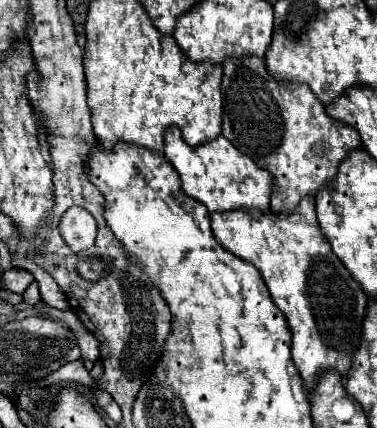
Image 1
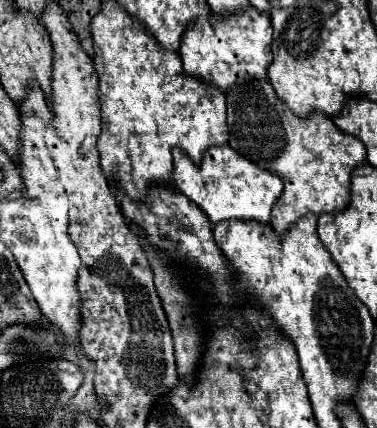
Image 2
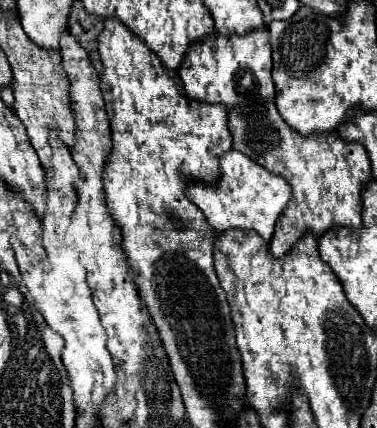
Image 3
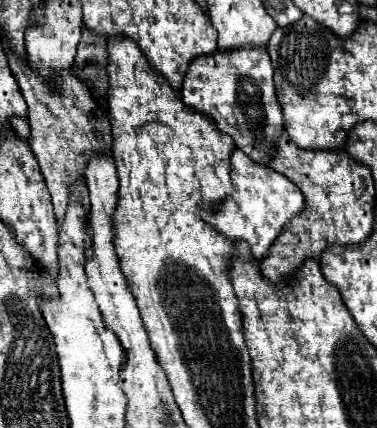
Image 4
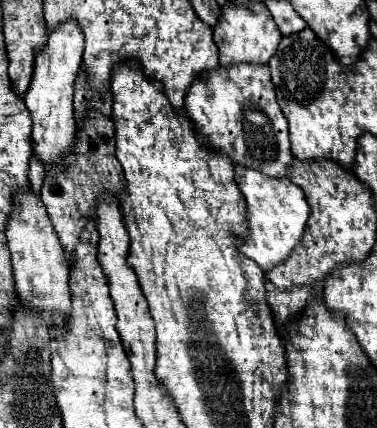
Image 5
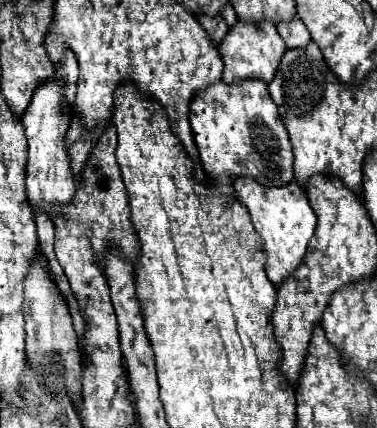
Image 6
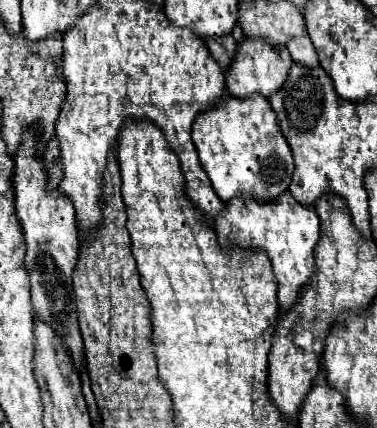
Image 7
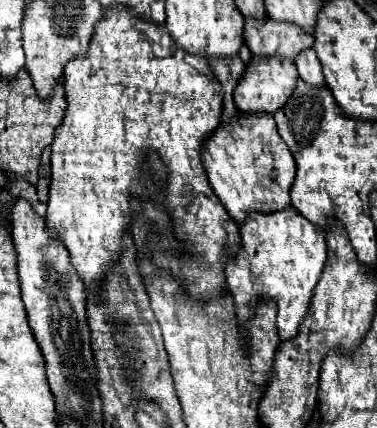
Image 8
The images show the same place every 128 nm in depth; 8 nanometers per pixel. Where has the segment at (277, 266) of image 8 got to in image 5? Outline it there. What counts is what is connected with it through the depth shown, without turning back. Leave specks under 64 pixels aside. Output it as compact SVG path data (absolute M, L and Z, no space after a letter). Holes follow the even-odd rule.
M234 166L234 180L244 194L246 200L246 220L248 230L242 236L242 242L238 244L240 252L244 252L246 258L254 260L260 268L268 270L288 258L296 242L300 242L308 216L310 206L306 202L306 196L302 188L298 188L294 182L284 178L270 178L258 170L248 170L244 166Z

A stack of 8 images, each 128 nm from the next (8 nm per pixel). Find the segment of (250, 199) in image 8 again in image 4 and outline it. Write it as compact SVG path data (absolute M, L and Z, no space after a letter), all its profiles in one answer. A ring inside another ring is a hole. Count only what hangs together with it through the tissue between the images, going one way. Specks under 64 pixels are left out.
M266 46L216 50L208 56L198 56L192 60L182 82L184 104L210 116L224 134L232 136L242 152L262 164L268 162L274 142L284 130L282 110L274 92L272 64Z

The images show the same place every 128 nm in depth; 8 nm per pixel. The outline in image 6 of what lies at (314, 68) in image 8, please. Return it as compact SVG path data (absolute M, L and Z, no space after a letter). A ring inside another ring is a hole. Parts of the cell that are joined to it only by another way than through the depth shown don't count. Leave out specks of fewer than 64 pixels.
M294 16L290 22L276 24L276 28L278 28L278 34L284 38L288 48L304 46L310 40L310 32L308 32L308 28L304 26L304 22L298 16Z

